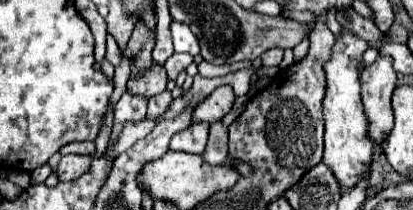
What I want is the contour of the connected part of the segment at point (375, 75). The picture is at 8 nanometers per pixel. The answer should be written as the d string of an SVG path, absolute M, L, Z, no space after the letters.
M379 55L377 61L367 65L361 73L363 105L369 117L369 137L373 143L381 143L383 133L391 129L391 93L395 85L397 73L387 55Z

